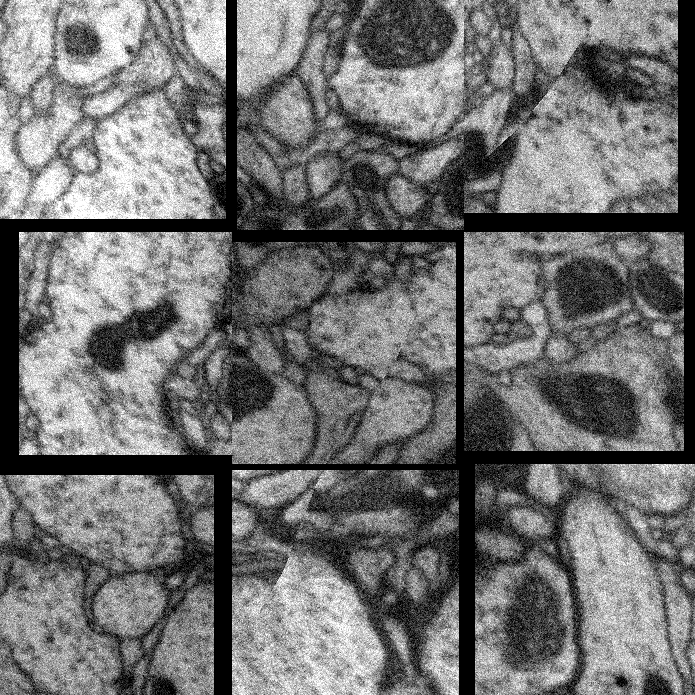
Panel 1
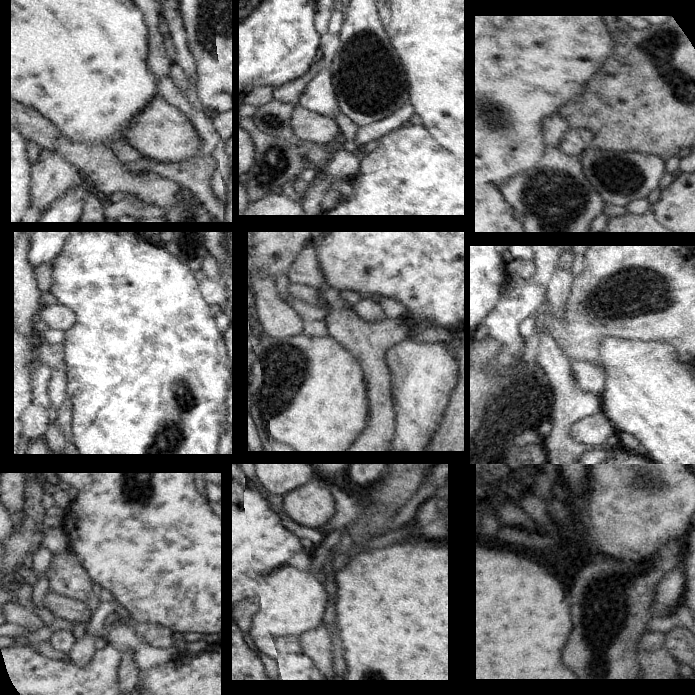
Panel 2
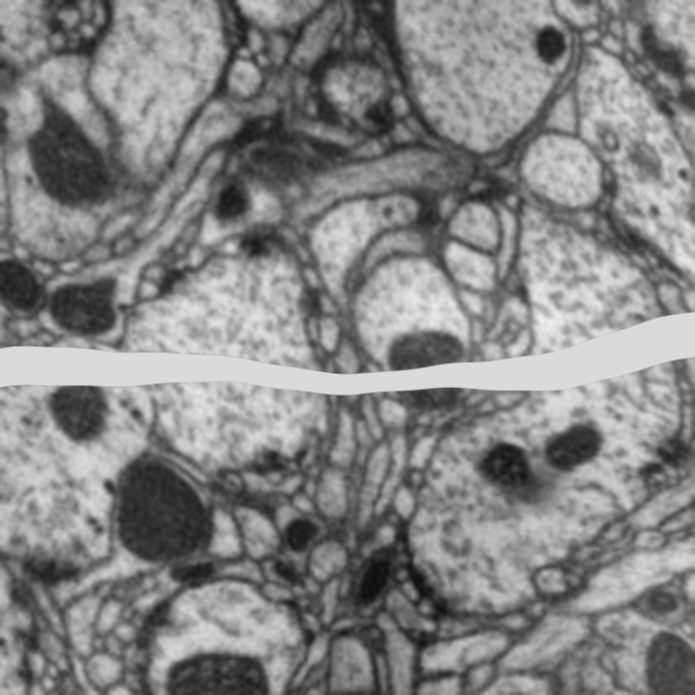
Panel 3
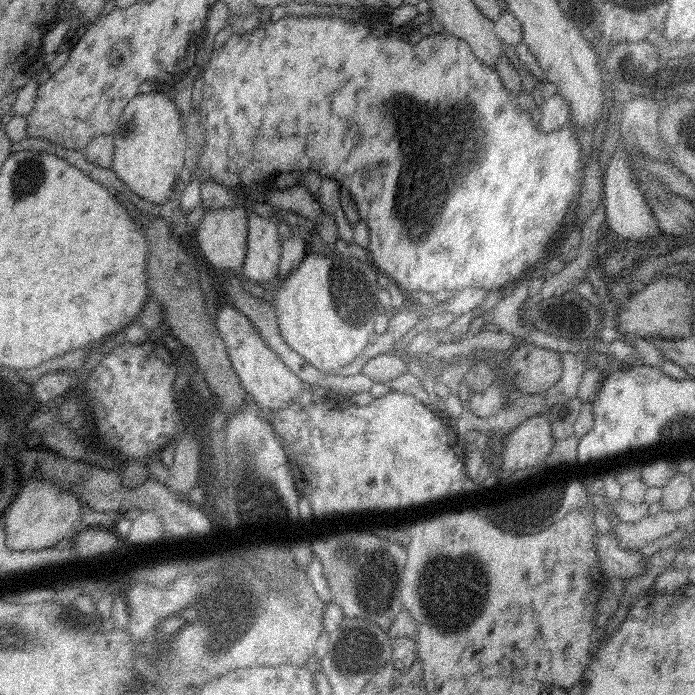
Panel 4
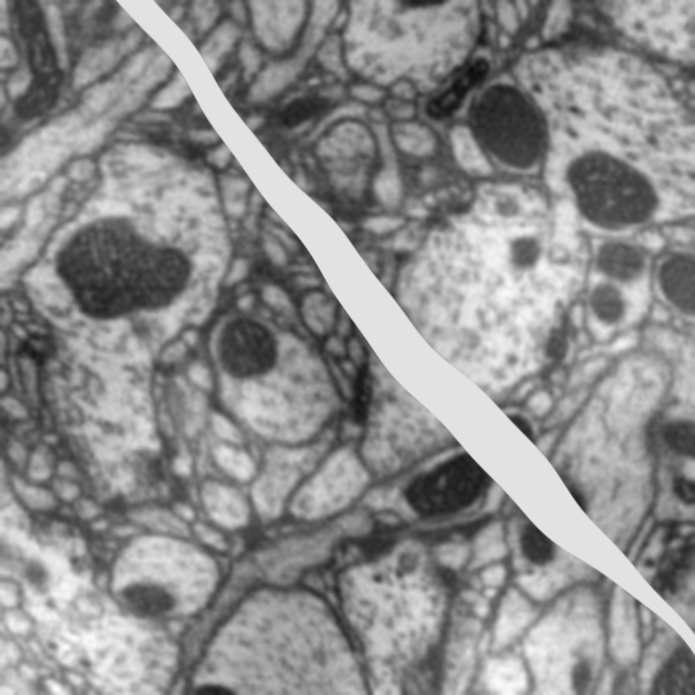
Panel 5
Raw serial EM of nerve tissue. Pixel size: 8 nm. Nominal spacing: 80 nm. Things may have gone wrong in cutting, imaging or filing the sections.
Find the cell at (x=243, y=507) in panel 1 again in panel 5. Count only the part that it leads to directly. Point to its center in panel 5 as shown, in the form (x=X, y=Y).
(x=227, y=507)

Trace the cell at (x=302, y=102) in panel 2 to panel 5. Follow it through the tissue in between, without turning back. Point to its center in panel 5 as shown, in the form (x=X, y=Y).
(x=466, y=151)

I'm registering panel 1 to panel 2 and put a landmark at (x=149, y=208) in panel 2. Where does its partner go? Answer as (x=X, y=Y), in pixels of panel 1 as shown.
(x=218, y=139)

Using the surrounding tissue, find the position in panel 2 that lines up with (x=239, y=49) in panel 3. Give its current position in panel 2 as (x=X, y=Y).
(x=618, y=442)

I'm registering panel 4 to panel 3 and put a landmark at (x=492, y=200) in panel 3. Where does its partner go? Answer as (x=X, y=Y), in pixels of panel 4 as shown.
(x=193, y=227)

